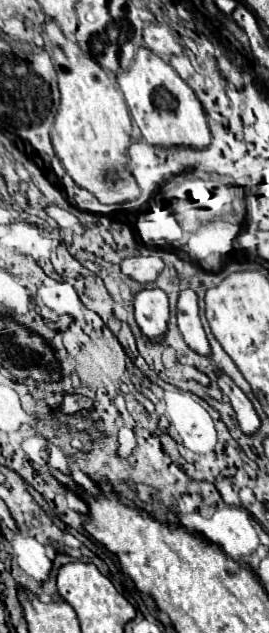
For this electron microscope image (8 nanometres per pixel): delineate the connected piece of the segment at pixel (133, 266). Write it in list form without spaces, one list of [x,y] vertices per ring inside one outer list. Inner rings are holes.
[[[133,256],[121,262],[121,272],[141,284],[151,284],[161,270],[163,260],[159,256]]]

